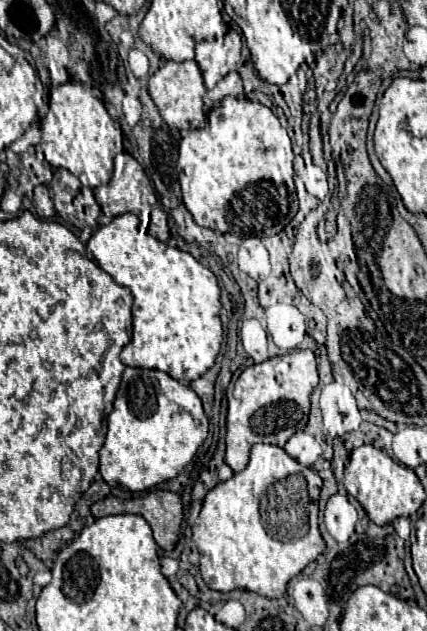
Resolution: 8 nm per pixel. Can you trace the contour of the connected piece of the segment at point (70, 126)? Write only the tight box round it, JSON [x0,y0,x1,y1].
[41,81,123,188]

